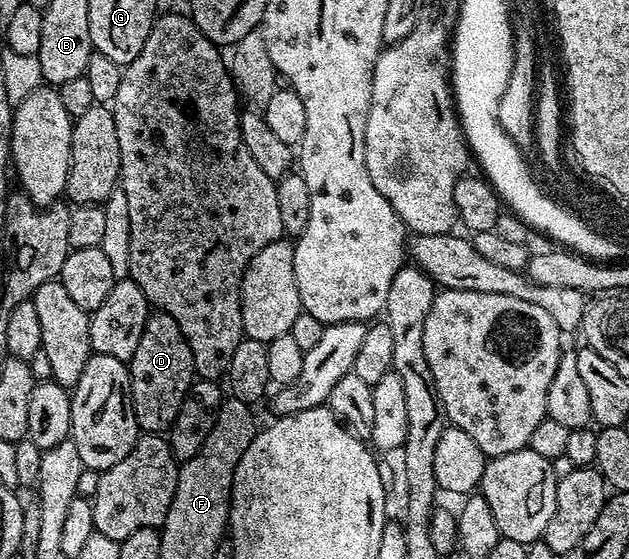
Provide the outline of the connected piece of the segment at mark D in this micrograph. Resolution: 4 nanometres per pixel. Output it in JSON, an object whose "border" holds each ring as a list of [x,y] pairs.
{"border":[[[162,311],[148,316],[141,343],[133,351],[129,362],[131,371],[131,402],[135,408],[135,418],[143,433],[166,434],[175,422],[177,411],[193,380],[195,364],[191,358],[191,348],[181,335],[181,327],[172,317]]]}

